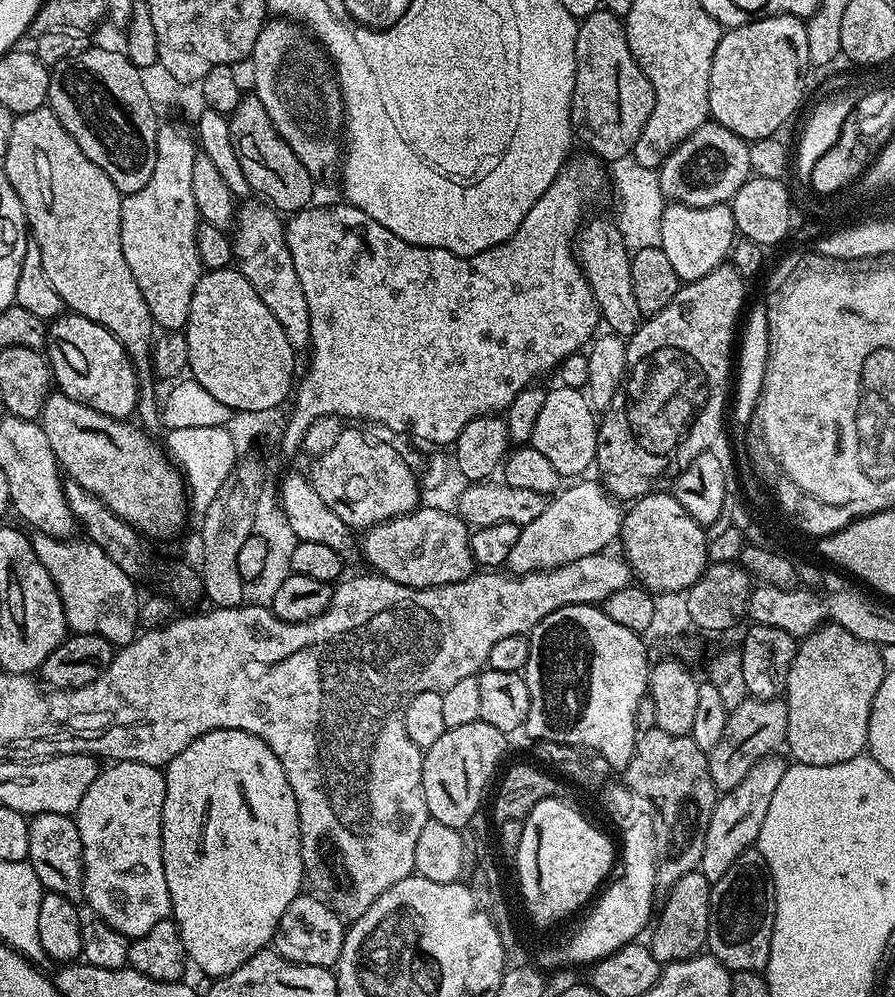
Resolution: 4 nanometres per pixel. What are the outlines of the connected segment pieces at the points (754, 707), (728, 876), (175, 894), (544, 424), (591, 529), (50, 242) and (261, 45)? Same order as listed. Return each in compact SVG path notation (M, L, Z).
M783 699L753 700L741 702L728 713L726 730L722 730L722 738L718 746L708 753L708 769L714 786L721 793L729 792L746 774L750 768L762 758L773 755L776 748L785 743L788 738L788 706Z
M755 847L748 848L743 859L712 884L706 948L731 973L763 973L768 967L772 927L776 921L776 891L767 864L757 862L757 856Z
M219 728L198 737L182 754L178 754L163 769L166 782L166 798L162 806L162 866L166 870L166 886L170 890L172 903L171 919L180 928L180 937L184 943L184 954L208 975L208 978L229 976L242 962L254 958L254 954L265 951L272 943L272 936L276 933L278 922L282 918L282 910L294 902L294 898L301 895L304 884L304 855L300 849L300 815L298 802L294 798L294 790L290 790L290 782L286 778L286 770L282 770L282 762L262 742L260 736L255 736L242 730Z
M549 387L544 393L542 410L538 410L538 422L534 422L530 444L553 464L561 478L580 478L587 473L584 472L587 468L593 467L596 458L598 416L581 389L555 387Z
M577 479L569 483L572 485L568 489L565 487L557 491L549 499L546 510L542 510L542 514L538 514L534 522L521 527L518 542L514 542L514 550L510 550L506 565L509 573L540 572L543 568L557 568L566 562L605 551L609 547L608 543L611 540L613 543L619 537L621 505L595 479L588 479Z
M45 106L38 110L30 110L26 114L16 116L10 130L10 146L6 146L6 154L2 157L2 171L14 186L14 194L24 207L24 218L28 221L31 239L38 242L38 250L42 250L42 266L46 270L46 278L50 278L50 286L58 290L65 309L77 316L90 318L98 326L110 330L118 342L126 350L130 362L136 371L136 383L140 385L140 398L136 401L135 415L140 416L139 423L149 433L161 431L161 401L156 400L156 392L151 388L154 381L154 325L150 306L146 306L146 298L142 298L142 290L138 290L138 282L134 282L134 274L130 274L130 266L126 266L126 254L122 254L122 234L120 233L120 201L122 193L110 182L110 178L86 154L82 154L82 146L70 138L66 126L58 122L51 108Z
M272 18L254 42L251 64L251 91L266 106L270 122L286 146L298 154L302 166L316 178L326 175L335 164L337 167L342 156L344 100L325 49L299 23Z

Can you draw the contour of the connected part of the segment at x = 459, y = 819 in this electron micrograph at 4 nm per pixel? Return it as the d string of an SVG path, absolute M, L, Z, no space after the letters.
M479 719L448 728L434 745L423 749L422 794L426 794L426 806L431 819L442 822L442 826L459 829L466 827L470 818L481 811L480 799L488 783L490 788L497 775L496 767L504 756L506 740L508 738L504 732Z

